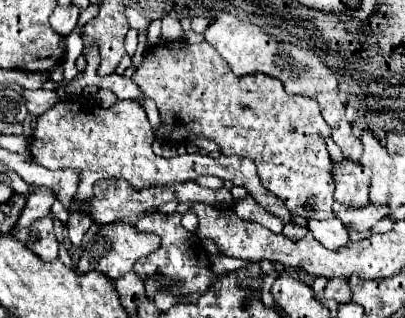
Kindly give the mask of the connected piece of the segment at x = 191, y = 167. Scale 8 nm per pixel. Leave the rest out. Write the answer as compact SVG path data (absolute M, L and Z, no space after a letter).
M81 96L77 100L59 100L53 108L37 118L37 128L31 136L31 158L47 170L73 168L79 174L79 188L73 198L77 210L85 210L91 200L93 186L99 180L125 180L135 190L147 186L171 186L179 182L195 180L201 174L219 176L221 180L231 180L235 186L243 186L249 196L253 196L269 214L277 216L283 224L293 224L291 212L283 206L283 200L275 198L265 190L255 164L249 158L239 156L203 156L185 154L175 158L161 158L153 154L153 130L147 120L143 106L133 100L119 100L111 108L103 108L97 98Z

